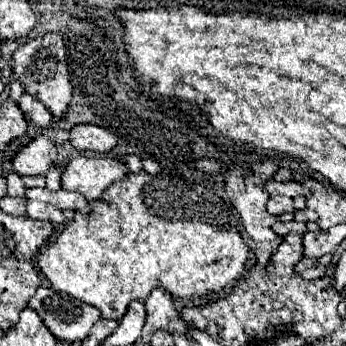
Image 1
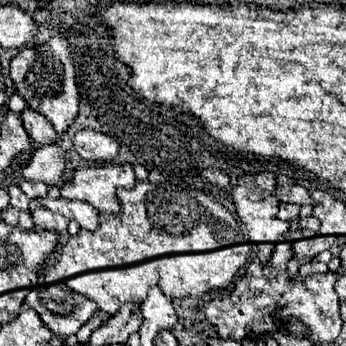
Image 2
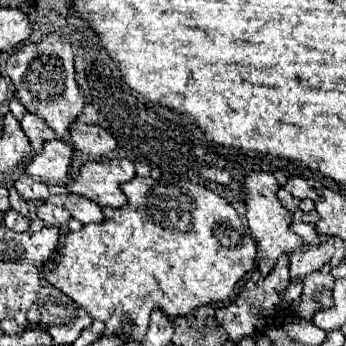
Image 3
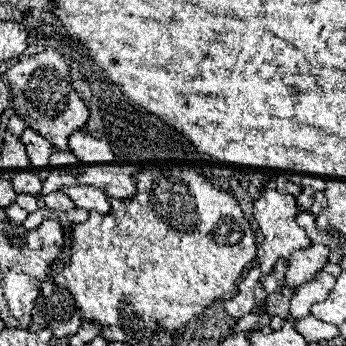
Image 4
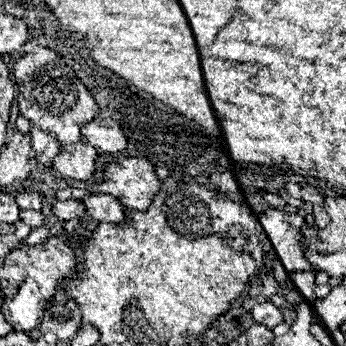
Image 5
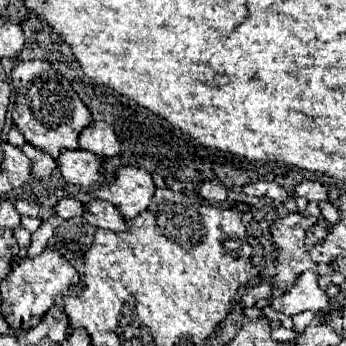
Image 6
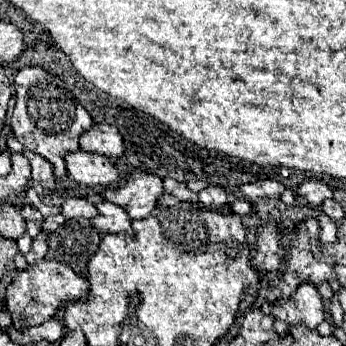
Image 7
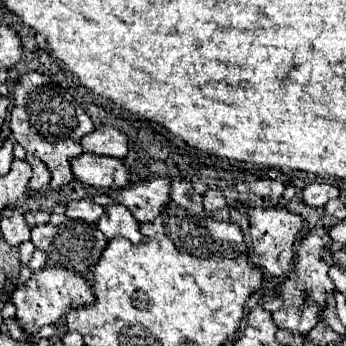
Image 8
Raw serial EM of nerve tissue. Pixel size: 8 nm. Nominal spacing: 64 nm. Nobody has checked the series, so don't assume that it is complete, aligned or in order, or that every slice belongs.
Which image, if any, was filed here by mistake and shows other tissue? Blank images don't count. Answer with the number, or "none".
none

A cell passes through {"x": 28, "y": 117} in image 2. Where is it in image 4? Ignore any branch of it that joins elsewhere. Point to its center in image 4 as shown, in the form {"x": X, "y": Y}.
{"x": 38, "y": 150}

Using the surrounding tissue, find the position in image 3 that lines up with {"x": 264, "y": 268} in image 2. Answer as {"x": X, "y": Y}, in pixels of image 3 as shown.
{"x": 266, "y": 275}

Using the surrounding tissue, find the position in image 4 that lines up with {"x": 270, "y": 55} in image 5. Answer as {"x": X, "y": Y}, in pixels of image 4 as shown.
{"x": 277, "y": 59}

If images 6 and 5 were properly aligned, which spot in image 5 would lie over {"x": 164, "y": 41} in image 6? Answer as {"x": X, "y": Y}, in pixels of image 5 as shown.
{"x": 174, "y": 36}

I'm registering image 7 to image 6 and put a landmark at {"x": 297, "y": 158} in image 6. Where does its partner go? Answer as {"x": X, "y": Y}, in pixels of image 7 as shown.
{"x": 297, "y": 158}

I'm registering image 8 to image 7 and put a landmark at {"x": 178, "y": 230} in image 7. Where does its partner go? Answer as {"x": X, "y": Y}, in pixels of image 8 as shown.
{"x": 178, "y": 230}

